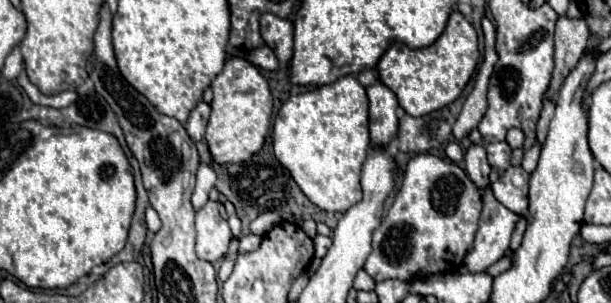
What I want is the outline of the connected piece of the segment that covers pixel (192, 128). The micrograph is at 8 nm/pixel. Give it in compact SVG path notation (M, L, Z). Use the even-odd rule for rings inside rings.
M200 101L192 111L190 111L190 117L186 121L186 131L192 139L204 139L204 127L206 127L206 121L210 117L210 105L206 101Z

